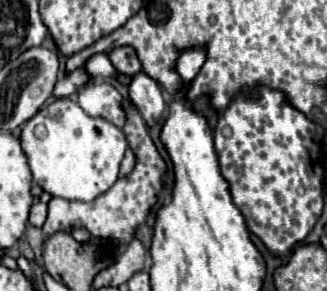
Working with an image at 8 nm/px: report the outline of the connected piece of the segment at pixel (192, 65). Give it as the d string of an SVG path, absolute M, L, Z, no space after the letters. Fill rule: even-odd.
M191 48L191 50L185 50L179 60L177 60L177 72L181 74L185 86L197 76L197 72L201 70L205 62L205 50L203 48Z

